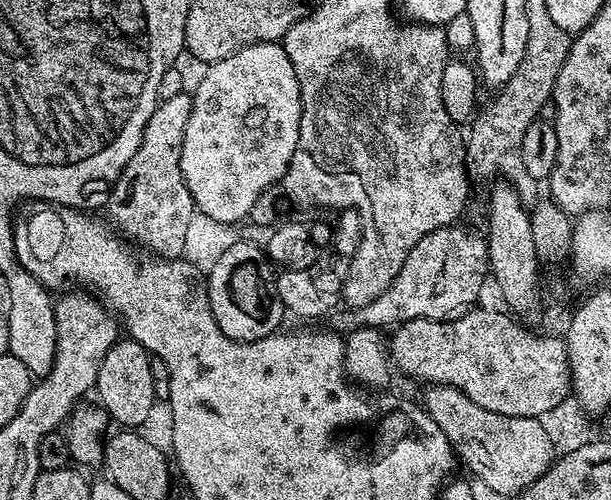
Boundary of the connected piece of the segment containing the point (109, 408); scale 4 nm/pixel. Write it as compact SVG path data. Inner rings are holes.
M120 338L104 354L104 362L100 365L100 374L96 385L100 408L111 421L114 420L126 430L138 430L142 423L154 412L156 401L152 390L151 355L144 345L129 338Z

